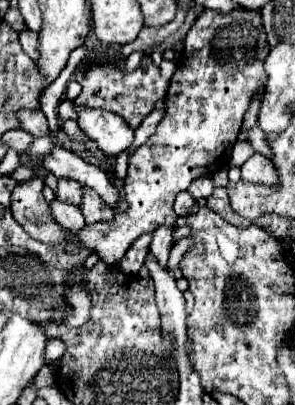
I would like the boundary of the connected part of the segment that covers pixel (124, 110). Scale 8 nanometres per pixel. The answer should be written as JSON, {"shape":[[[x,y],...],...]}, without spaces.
{"shape":[[[144,56],[134,72],[124,72],[120,66],[114,64],[90,64],[90,66],[86,64],[86,66],[78,66],[74,78],[82,86],[82,92],[74,100],[76,106],[110,110],[122,116],[132,130],[136,130],[140,122],[154,110],[156,100],[164,100],[168,90],[168,80],[160,76],[160,68],[152,64],[150,56]]]}

